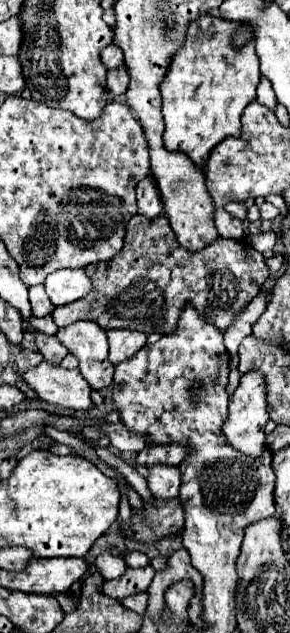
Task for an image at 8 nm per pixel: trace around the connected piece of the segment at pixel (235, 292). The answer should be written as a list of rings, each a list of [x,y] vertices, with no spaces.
[[[134,215],[126,227],[122,253],[118,253],[112,261],[104,261],[100,265],[88,265],[86,273],[92,279],[92,291],[80,301],[74,301],[72,305],[62,305],[60,309],[54,309],[52,317],[58,327],[70,325],[80,319],[90,319],[100,323],[104,329],[128,327],[142,331],[144,335],[150,333],[166,335],[176,329],[178,315],[186,303],[194,305],[198,311],[202,311],[208,317],[208,321],[212,321],[220,331],[224,331],[234,319],[234,315],[258,295],[262,283],[270,275],[270,269],[266,267],[262,253],[252,249],[244,239],[236,241],[236,239],[218,237],[214,243],[206,245],[204,249],[188,251],[176,241],[176,235],[164,215],[152,221],[148,221],[148,217],[144,215]]]

